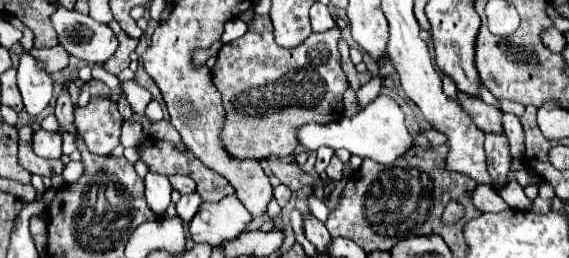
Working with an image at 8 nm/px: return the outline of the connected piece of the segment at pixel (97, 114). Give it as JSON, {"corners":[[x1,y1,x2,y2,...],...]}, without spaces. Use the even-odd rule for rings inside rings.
{"corners":[[108,97,90,99,88,105,74,109,74,125,80,141,94,155,108,155,120,143,122,117]]}

